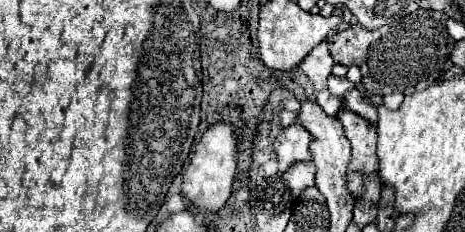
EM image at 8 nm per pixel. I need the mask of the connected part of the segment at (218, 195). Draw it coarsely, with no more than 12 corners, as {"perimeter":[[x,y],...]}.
{"perimeter":[[225,121],[193,147],[181,193],[217,211],[231,195],[237,135]]}

